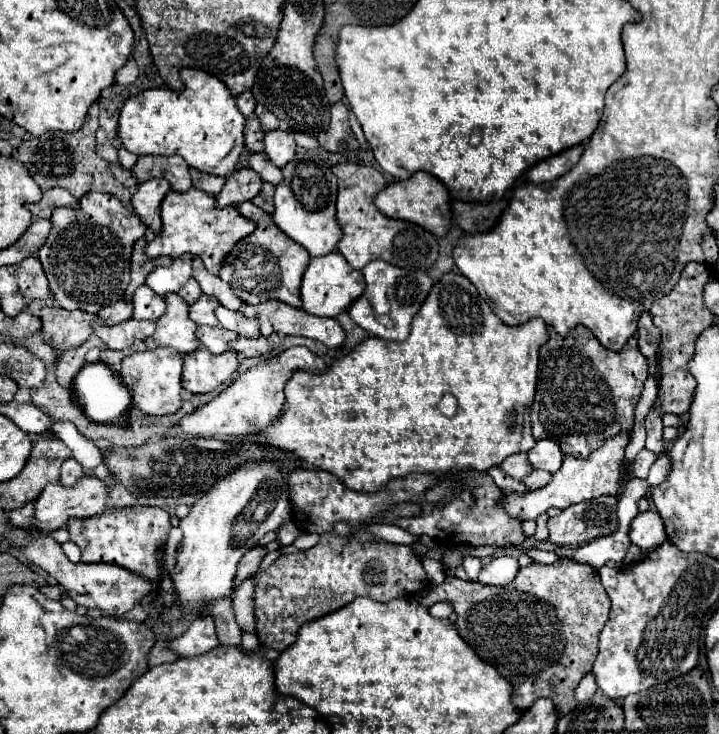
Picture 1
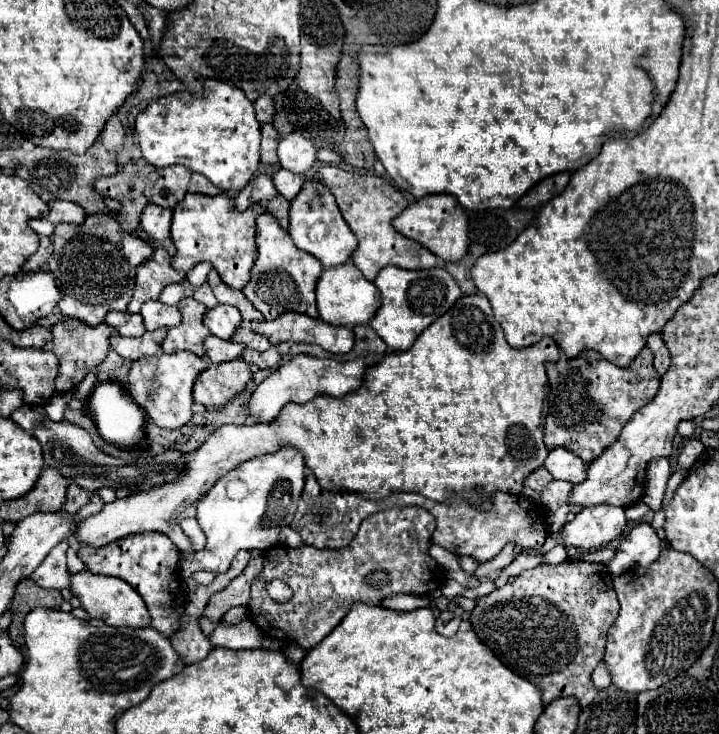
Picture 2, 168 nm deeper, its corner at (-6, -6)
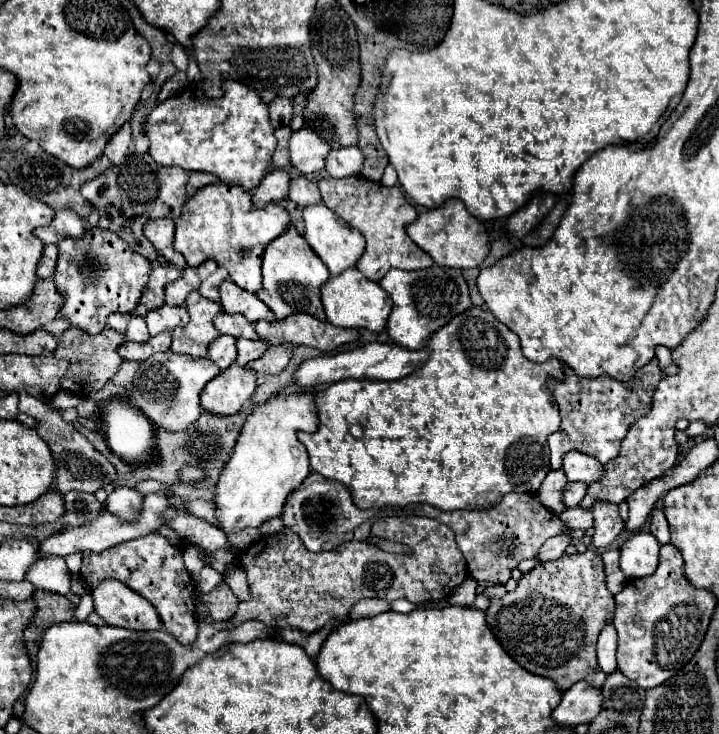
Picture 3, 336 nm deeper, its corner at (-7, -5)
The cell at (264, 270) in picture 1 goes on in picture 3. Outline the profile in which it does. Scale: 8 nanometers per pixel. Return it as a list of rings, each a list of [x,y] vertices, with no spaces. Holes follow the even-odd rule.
[[[288,227],[282,235],[270,241],[264,249],[262,257],[262,289],[256,295],[272,309],[276,319],[284,319],[292,313],[310,313],[322,321],[326,321],[322,303],[320,303],[320,287],[330,277],[328,267],[322,259],[310,249],[304,237],[296,231],[296,227]]]

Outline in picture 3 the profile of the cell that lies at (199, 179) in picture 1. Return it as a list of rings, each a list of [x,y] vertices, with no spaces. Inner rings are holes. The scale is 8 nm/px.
[[[190,173],[190,181],[188,181],[188,195],[196,193],[200,187],[206,187],[206,185],[212,185],[212,183],[218,183],[218,177],[212,177],[208,173]]]

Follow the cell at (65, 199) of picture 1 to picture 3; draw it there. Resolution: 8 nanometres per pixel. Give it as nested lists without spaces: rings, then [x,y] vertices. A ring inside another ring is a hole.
[[[72,209],[56,211],[50,227],[54,229],[54,233],[60,239],[64,239],[64,237],[82,237],[84,235],[84,223]]]

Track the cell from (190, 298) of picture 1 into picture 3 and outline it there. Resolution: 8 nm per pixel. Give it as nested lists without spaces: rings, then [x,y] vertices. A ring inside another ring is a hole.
[[[216,269],[202,285],[200,285],[200,295],[204,295],[204,297],[208,297],[210,301],[218,301],[218,285],[220,285],[220,281],[224,281],[224,279],[228,279],[228,273],[224,273],[224,269]]]

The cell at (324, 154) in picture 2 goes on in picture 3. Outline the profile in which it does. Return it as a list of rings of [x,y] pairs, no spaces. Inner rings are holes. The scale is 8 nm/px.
[[[352,145],[352,147],[342,147],[342,149],[332,149],[326,157],[326,171],[330,177],[348,177],[348,175],[358,175],[362,169],[362,151]]]

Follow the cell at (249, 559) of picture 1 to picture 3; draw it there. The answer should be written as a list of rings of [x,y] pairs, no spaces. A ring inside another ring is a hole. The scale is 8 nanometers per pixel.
[[[222,581],[214,591],[206,593],[204,597],[204,603],[210,611],[210,617],[214,621],[230,621],[238,609],[238,599],[236,595],[232,595],[232,589]]]

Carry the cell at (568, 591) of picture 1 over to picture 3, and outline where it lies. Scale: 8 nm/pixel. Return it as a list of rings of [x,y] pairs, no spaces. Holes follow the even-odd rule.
[[[588,547],[584,553],[562,555],[556,561],[538,563],[532,571],[524,573],[518,581],[516,591],[490,601],[490,607],[486,611],[486,623],[492,629],[498,643],[516,663],[520,663],[526,671],[534,675],[554,681],[560,691],[570,689],[578,681],[586,681],[594,689],[600,689],[606,675],[600,671],[596,663],[596,639],[612,615],[614,595],[606,587],[602,557],[596,549]]]

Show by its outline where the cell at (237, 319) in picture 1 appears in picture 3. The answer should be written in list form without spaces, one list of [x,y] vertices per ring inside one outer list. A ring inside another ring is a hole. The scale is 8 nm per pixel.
[[[238,339],[238,359],[236,359],[236,363],[240,367],[246,367],[250,361],[260,359],[266,353],[266,349],[268,349],[268,345],[262,339],[256,339],[256,341]]]

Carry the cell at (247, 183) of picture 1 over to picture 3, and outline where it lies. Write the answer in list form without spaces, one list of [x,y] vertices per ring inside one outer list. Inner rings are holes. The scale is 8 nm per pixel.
[[[270,171],[256,189],[252,189],[252,205],[262,207],[272,201],[282,201],[288,197],[288,183],[290,175],[286,171]]]

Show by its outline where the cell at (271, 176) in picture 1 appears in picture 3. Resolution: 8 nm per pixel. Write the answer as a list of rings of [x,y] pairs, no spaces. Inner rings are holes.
[[[298,175],[290,181],[290,191],[288,191],[288,199],[298,203],[300,207],[304,205],[314,205],[320,203],[320,191],[318,185],[314,181],[310,181],[304,175]]]

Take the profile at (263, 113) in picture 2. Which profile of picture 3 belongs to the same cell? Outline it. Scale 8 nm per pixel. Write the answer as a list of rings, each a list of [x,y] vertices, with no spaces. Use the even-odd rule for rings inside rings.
[[[276,97],[274,101],[268,103],[268,113],[270,113],[270,121],[274,127],[288,125],[292,117],[292,101],[284,97]]]

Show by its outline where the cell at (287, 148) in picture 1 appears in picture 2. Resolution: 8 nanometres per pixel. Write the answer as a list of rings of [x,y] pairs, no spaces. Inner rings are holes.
[[[291,132],[289,136],[281,138],[277,154],[279,154],[279,164],[285,170],[291,170],[295,174],[309,172],[313,162],[317,160],[315,158],[317,148],[307,138],[303,138],[299,132]]]

